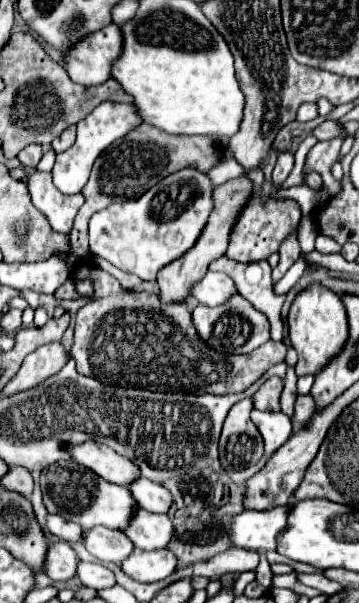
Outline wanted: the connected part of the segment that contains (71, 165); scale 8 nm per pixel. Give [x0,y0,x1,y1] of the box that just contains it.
[53,102,141,194]

